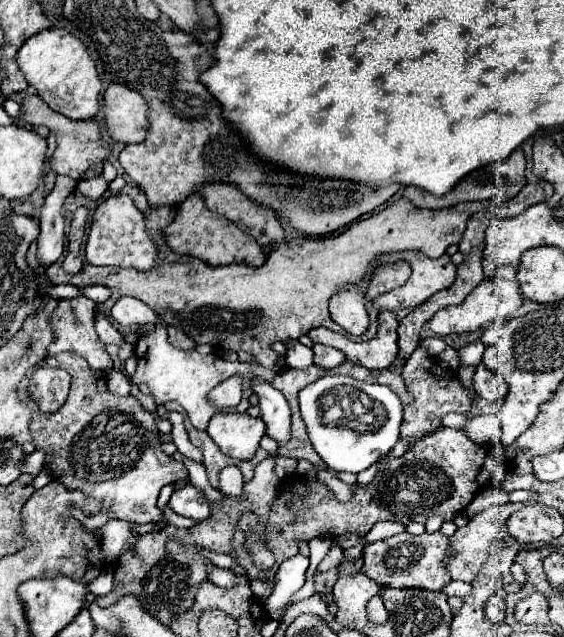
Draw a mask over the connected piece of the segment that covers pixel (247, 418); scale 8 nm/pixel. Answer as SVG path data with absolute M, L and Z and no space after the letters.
M218 412L210 420L206 432L226 456L250 460L258 448L260 438L266 434L266 426L260 418L254 418L248 412Z

